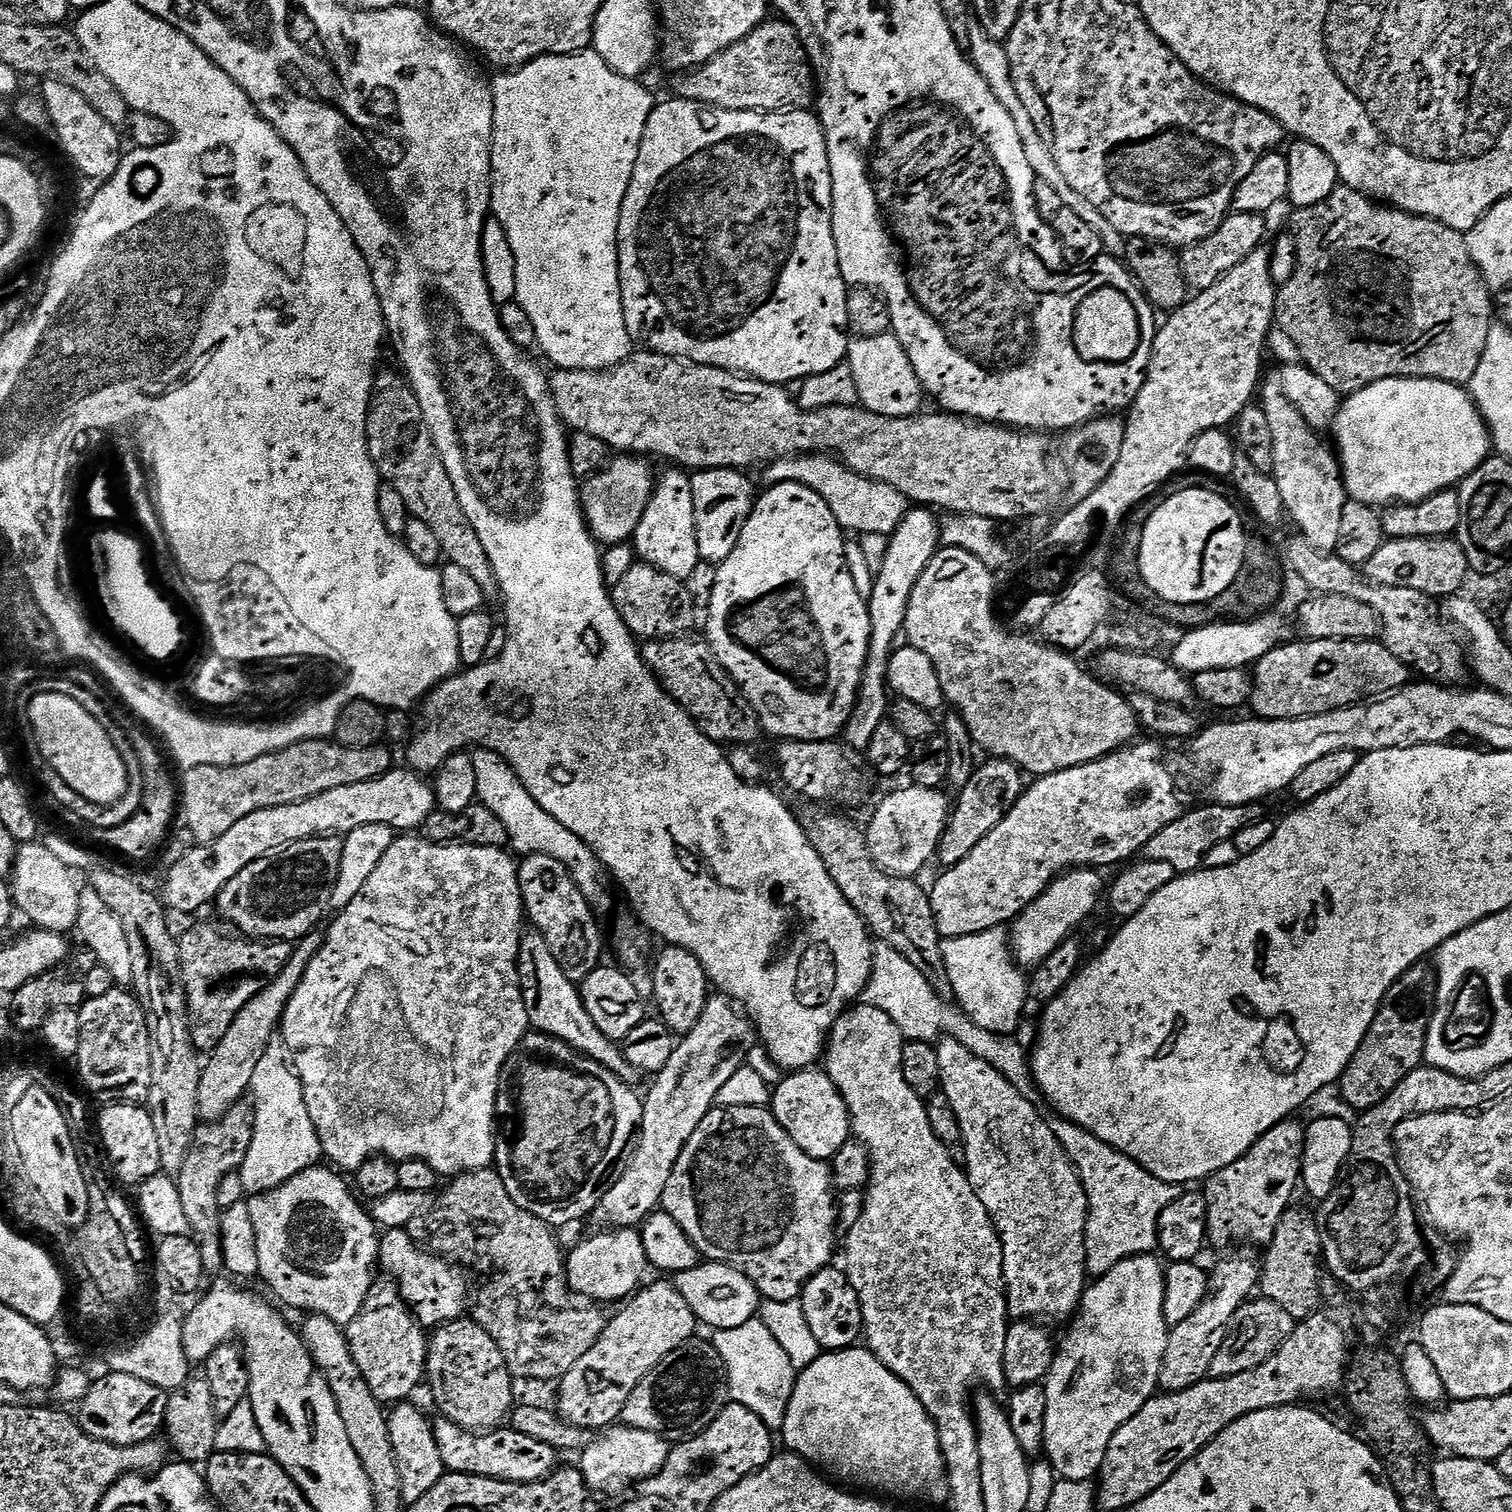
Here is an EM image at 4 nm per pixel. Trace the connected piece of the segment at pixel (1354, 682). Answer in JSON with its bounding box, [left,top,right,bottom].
[1250,639,1410,720]

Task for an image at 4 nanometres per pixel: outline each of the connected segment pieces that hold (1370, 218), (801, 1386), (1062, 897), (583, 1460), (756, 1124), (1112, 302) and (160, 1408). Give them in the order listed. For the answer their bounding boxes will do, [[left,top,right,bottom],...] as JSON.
[[1274,186,1494,394],[782,1346,949,1504],[1010,870,1101,966],[578,1426,669,1489],[660,1106,838,1302],[1074,284,1144,362],[78,1371,168,1448]]

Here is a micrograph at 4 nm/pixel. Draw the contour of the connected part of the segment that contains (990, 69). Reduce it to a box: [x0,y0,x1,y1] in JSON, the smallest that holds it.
[966,23,1125,258]

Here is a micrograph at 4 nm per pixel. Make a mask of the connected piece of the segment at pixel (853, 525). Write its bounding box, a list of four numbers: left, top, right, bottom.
[764,454,910,537]

